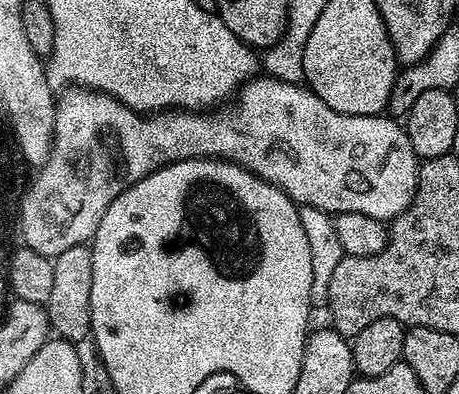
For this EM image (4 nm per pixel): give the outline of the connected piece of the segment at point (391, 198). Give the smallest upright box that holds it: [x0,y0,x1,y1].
[24,74,418,258]

